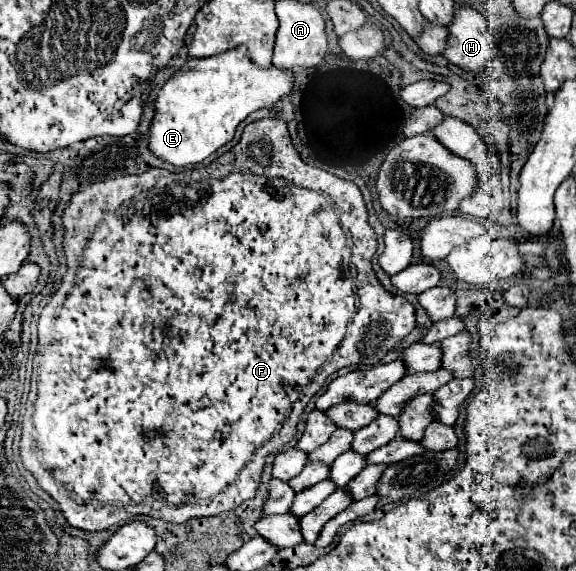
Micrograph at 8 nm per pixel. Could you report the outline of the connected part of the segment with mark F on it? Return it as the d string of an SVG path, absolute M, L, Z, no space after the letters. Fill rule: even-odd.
M268 117L262 121L248 123L244 127L242 139L228 153L216 157L208 167L202 167L200 173L204 175L204 179L224 177L224 175L226 177L212 179L212 181L192 181L190 177L186 179L184 173L170 173L166 169L148 169L142 175L120 175L106 181L98 181L98 183L88 185L86 189L72 193L72 199L66 211L62 213L64 255L66 255L68 271L62 277L62 285L58 291L43 308L37 323L38 353L34 362L38 366L35 366L33 370L31 388L23 416L20 461L26 471L30 471L32 475L38 475L36 479L38 479L40 489L46 491L54 501L58 501L66 523L72 525L74 529L104 531L122 521L126 523L136 515L150 515L156 519L182 523L192 517L210 517L210 515L218 515L218 513L238 507L242 501L254 497L260 485L260 473L262 473L264 461L252 459L252 455L256 455L256 451L262 451L262 453L268 451L264 449L264 443L272 439L274 431L284 419L286 420L280 425L280 429L276 431L272 439L272 451L278 451L280 447L290 443L296 431L296 423L298 423L298 415L292 415L292 413L294 411L302 413L302 407L306 407L306 401L300 401L300 397L304 397L304 393L312 389L312 381L316 381L316 377L324 381L328 375L348 365L378 363L378 357L384 357L416 327L414 307L404 297L388 293L378 283L370 267L370 259L376 251L376 237L374 237L372 227L368 225L368 211L366 211L360 189L352 181L340 179L324 169L306 165L296 153L296 147L292 145L284 119ZM130 501L132 503L166 503L166 505L154 509L148 505L130 505Z

